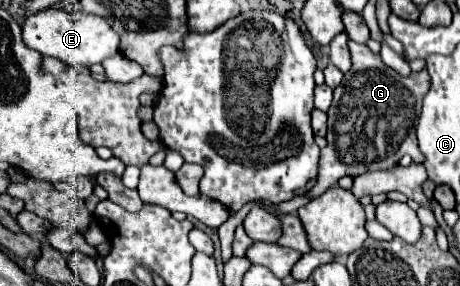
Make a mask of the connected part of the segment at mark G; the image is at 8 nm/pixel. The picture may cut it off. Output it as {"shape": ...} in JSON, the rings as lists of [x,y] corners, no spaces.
{"shape":[[[349,40],[349,50],[353,66],[351,72],[343,76],[341,86],[335,88],[333,104],[327,110],[327,146],[321,150],[317,184],[305,194],[307,198],[323,194],[343,176],[355,178],[369,170],[391,170],[405,154],[409,154],[415,164],[425,160],[417,146],[415,126],[421,114],[421,100],[431,86],[427,70],[403,78],[387,68],[381,56],[373,54],[367,44]]]}

